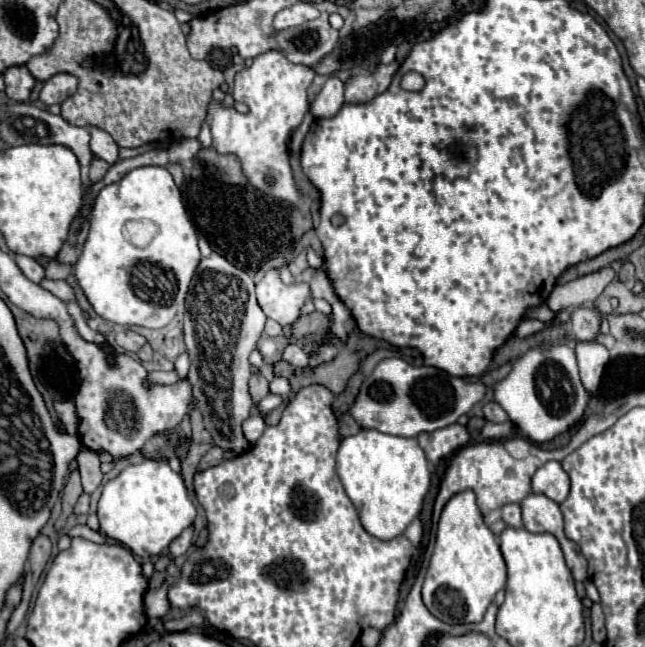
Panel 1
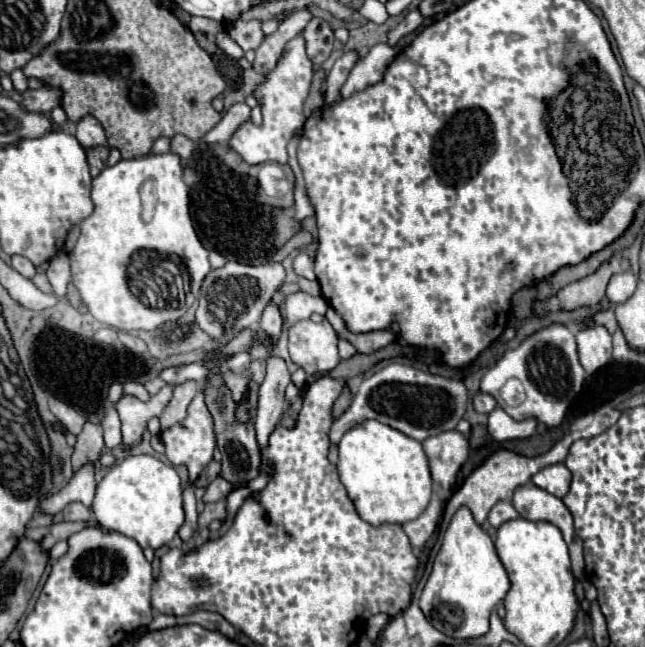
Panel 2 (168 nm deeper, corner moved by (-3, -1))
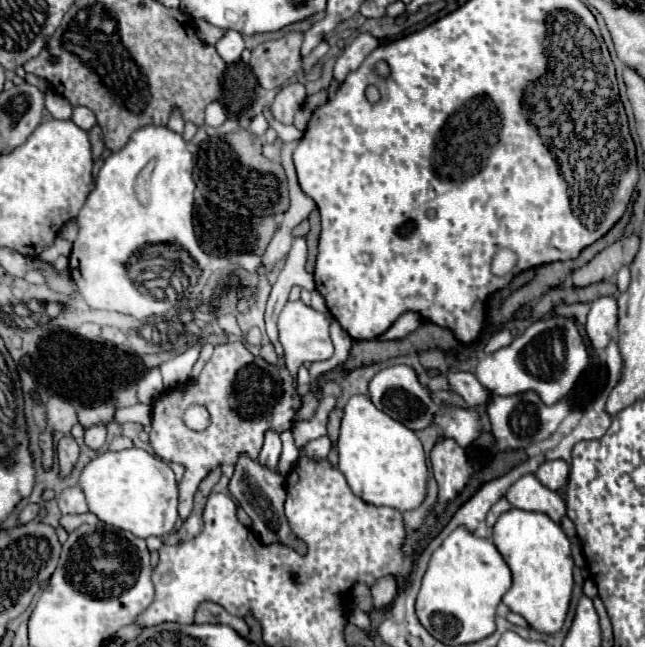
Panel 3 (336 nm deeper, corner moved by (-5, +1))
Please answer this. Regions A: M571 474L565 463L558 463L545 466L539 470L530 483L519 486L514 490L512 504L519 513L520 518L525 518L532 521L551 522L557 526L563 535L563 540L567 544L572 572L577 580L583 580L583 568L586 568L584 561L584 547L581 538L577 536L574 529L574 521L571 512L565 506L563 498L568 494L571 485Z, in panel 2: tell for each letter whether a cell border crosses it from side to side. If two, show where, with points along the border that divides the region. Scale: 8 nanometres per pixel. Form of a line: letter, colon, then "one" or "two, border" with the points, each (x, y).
A: two, border (531, 482), (547, 491), (562, 499)

